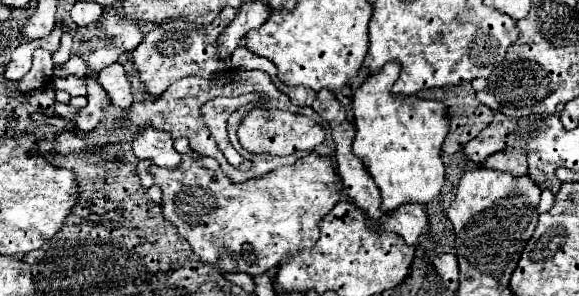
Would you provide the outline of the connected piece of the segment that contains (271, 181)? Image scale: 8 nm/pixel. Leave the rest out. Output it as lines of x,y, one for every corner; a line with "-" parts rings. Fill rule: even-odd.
315,153
297,159
293,165
279,167
261,179
251,179
245,183
231,183
221,169
217,171
205,169
187,155
183,155
183,163
177,169
163,169
151,165
149,171
155,179
155,185
159,185
163,191
161,207
165,219
169,219
177,227
177,233
189,241
193,253
199,255
205,265
217,267
227,273
247,273
253,277
277,269
285,261
285,257
311,249
319,237
319,229
317,229
319,221
333,209
335,203
343,199
341,195
343,185
339,175
331,167
331,159
319,157
-
245,243
253,247
255,261
251,265
247,265
241,253

